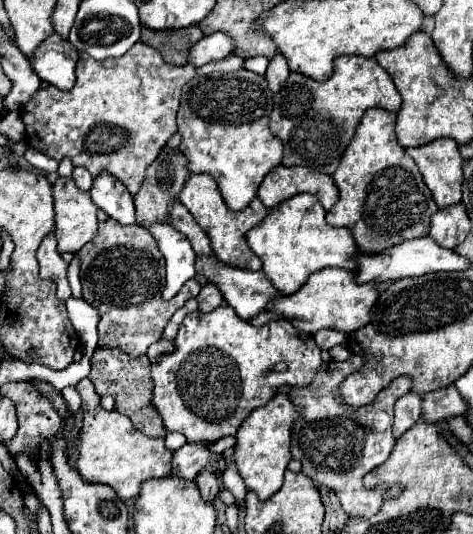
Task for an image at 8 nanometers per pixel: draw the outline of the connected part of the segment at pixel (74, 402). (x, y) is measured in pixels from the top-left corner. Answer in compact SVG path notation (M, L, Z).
M67 387L67 389L63 389L63 391L61 391L61 397L63 397L65 405L67 405L67 415L75 415L77 409L79 409L79 403L81 403L79 393L75 391L75 387Z

